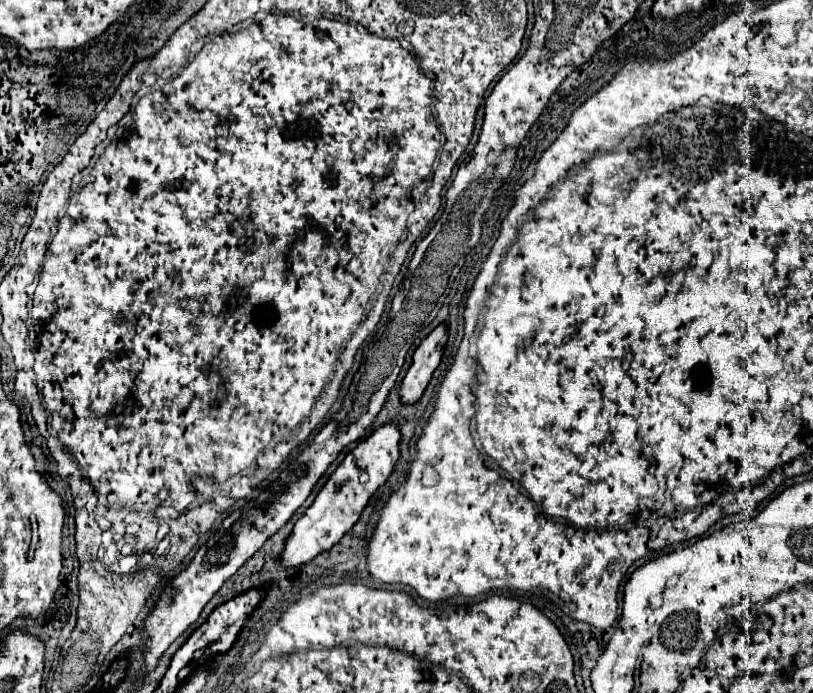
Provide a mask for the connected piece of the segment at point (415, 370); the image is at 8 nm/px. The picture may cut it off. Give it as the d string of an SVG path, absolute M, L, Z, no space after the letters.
M440 323L414 351L412 357L412 365L402 381L400 387L400 395L404 403L414 403L422 397L428 381L432 379L434 371L440 365L442 353L444 353L444 345L448 341L448 325Z

